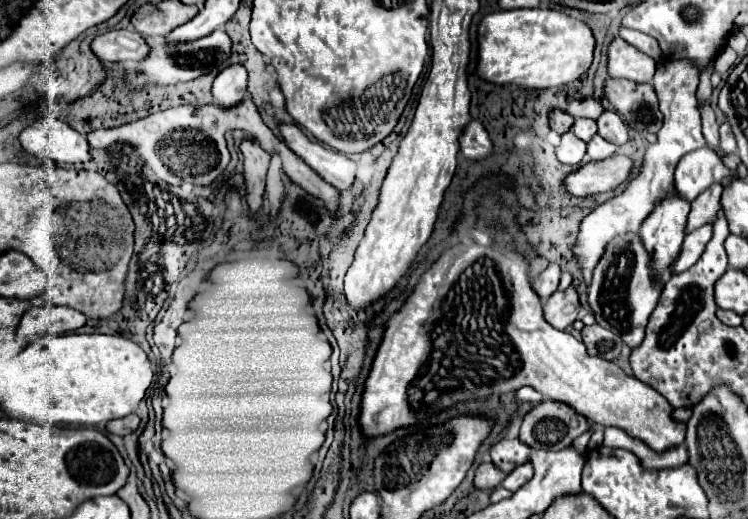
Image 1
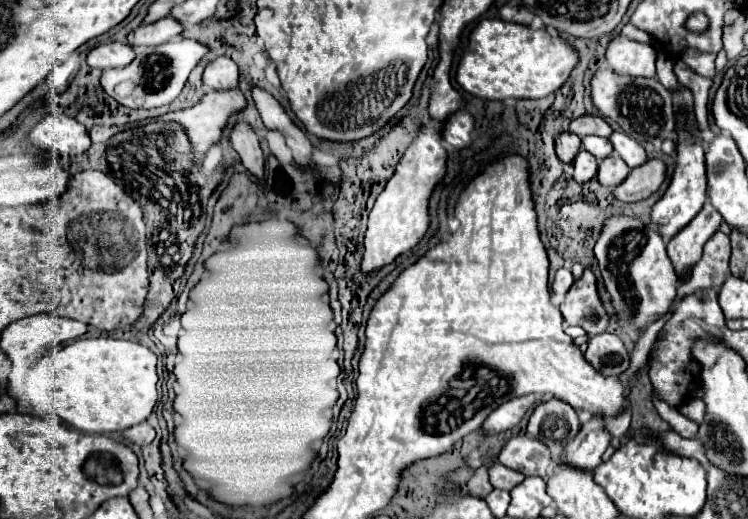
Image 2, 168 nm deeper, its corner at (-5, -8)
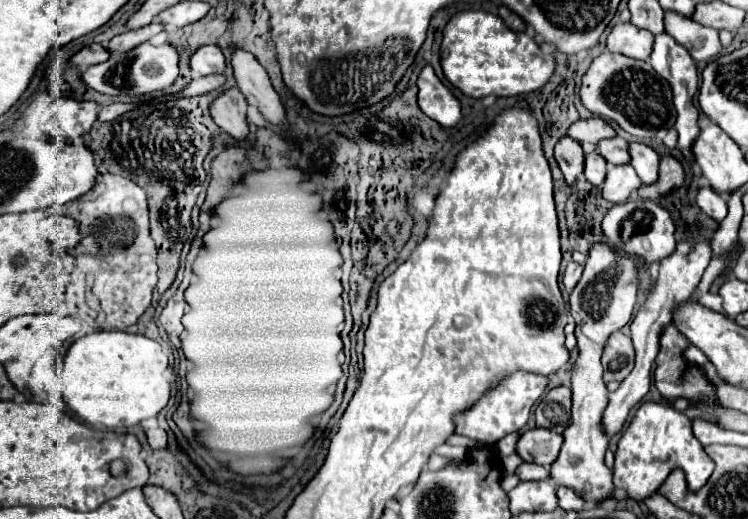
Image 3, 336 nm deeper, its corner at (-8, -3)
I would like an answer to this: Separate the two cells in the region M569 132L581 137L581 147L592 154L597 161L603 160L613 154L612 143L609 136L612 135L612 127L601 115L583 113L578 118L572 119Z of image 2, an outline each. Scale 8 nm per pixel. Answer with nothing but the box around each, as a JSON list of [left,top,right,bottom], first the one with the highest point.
[[569,113,612,138],[581,135,613,161]]

